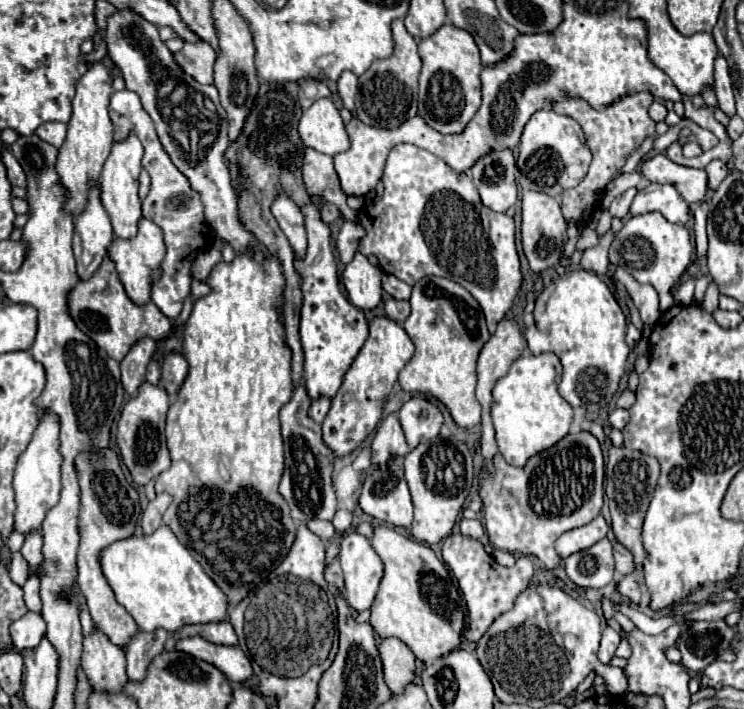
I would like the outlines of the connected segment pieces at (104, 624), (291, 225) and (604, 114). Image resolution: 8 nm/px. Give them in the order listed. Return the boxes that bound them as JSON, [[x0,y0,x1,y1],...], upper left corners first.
[[76,450,140,650],[272,196,306,256],[552,92,656,222]]

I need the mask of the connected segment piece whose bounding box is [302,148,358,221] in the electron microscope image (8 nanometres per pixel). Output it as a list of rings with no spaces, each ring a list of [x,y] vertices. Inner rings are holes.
[[[312,148],[302,150],[302,176],[306,190],[312,196],[322,196],[326,202],[332,202],[340,208],[344,219],[355,221],[358,211],[347,205],[347,195],[342,192],[338,184],[338,174],[334,170],[332,156],[318,154]]]

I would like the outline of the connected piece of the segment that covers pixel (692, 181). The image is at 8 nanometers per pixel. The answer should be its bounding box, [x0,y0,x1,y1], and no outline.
[640,154,706,204]

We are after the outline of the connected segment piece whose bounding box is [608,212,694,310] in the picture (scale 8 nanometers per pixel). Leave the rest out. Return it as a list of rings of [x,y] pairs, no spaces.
[[[648,212],[632,216],[628,222],[624,222],[622,230],[614,234],[608,260],[614,266],[626,268],[626,272],[630,272],[640,284],[652,284],[660,294],[662,310],[668,310],[672,306],[670,288],[690,266],[692,252],[694,244],[690,242],[690,232],[682,224],[668,222],[660,212]]]

